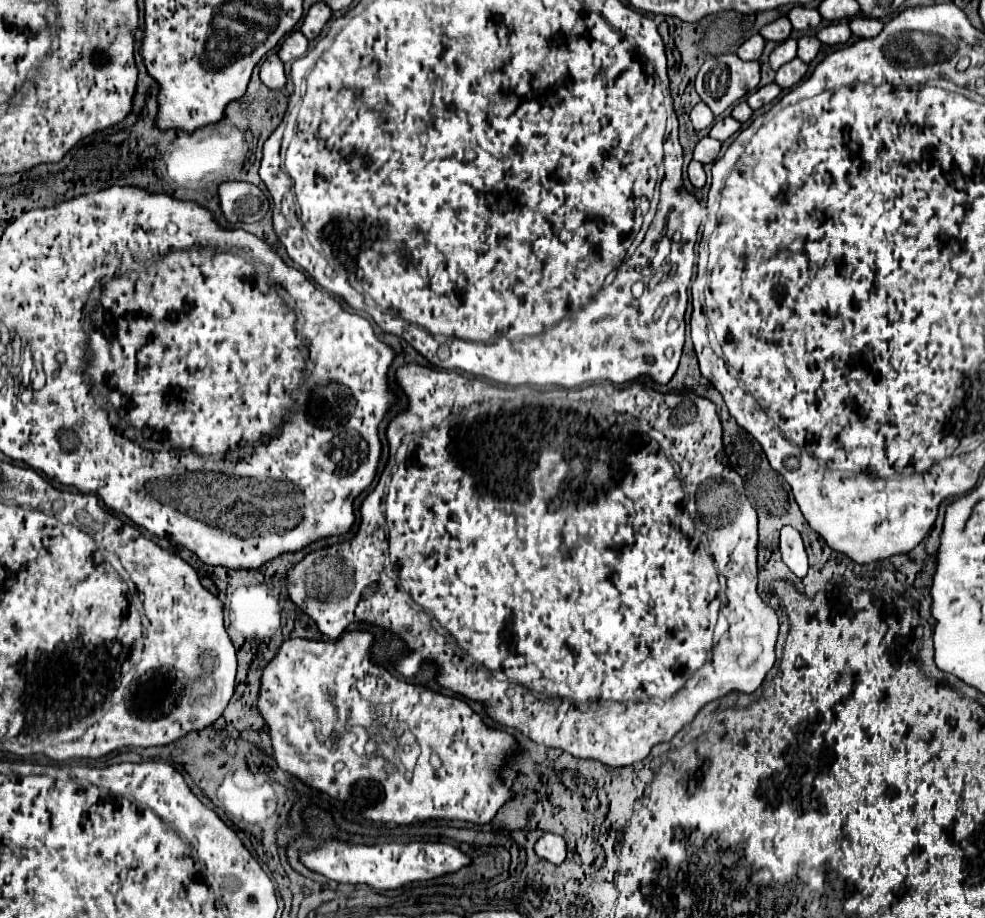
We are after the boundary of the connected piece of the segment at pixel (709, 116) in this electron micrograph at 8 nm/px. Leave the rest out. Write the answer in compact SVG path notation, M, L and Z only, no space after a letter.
M699 101L699 103L691 109L691 123L693 123L693 127L695 127L697 131L701 131L701 129L705 129L705 127L711 127L711 125L713 125L713 119L715 119L715 115L713 115L711 109L707 107L707 103L703 103L703 101Z

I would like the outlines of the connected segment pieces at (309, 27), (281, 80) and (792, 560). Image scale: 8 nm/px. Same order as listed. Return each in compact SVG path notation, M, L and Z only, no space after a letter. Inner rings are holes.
M315 3L315 5L309 9L309 13L305 15L305 19L303 19L303 27L301 27L303 35L305 35L309 41L313 41L313 39L321 33L321 29L327 25L327 21L331 19L331 15L333 15L333 9L331 9L329 5L325 5L325 3Z
M269 53L261 65L261 81L269 89L283 89L287 83L283 61L279 59L277 53Z
M785 525L781 529L781 555L783 555L783 563L797 577L807 575L807 553L805 553L803 539L801 539L799 531L789 527L789 525Z

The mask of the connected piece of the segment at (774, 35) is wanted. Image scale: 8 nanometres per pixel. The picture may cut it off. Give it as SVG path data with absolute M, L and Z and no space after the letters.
M779 17L773 23L765 25L759 31L759 35L763 35L765 39L771 39L771 41L779 41L781 43L781 41L785 41L791 35L791 23L789 23L787 17Z

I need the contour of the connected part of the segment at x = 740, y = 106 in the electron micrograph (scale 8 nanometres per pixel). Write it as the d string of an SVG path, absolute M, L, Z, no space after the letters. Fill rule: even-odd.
M739 101L735 107L733 107L733 111L731 111L731 115L739 121L739 123L745 123L745 121L749 121L749 117L751 117L751 109L749 109L749 105L745 103L745 101Z

